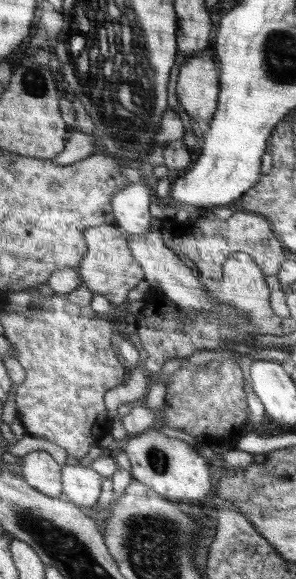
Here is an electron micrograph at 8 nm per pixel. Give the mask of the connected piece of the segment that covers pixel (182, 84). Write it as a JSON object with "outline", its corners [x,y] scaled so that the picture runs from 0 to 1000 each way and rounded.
{"outline":[[[720,85],[682,86],[625,104],[608,117],[595,168],[618,190],[679,211],[706,212],[733,190],[740,133],[720,107]]]}

